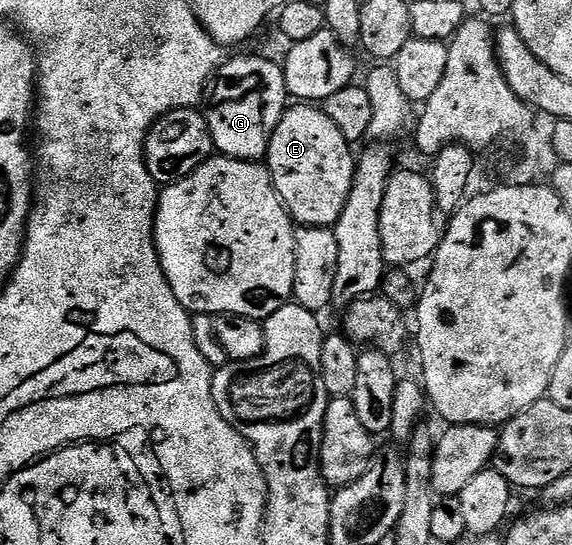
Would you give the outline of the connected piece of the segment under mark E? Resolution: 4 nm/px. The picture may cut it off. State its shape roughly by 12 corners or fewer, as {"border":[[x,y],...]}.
{"border":[[291,105],[264,162],[298,226],[333,228],[356,154],[317,105]]}

